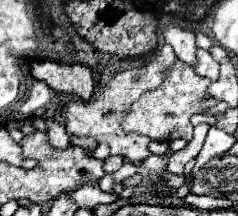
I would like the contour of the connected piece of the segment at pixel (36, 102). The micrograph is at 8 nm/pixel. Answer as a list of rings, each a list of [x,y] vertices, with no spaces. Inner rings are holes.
[[[35,82],[29,98],[21,104],[21,114],[23,116],[33,116],[37,110],[41,110],[51,100],[51,94],[53,92],[45,82]]]

